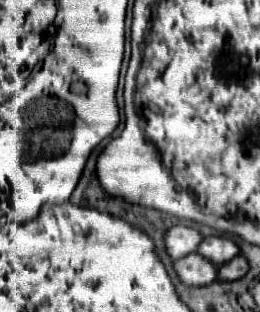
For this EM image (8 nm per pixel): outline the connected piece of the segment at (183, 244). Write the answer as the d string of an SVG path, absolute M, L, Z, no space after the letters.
M176 225L176 227L170 227L164 235L164 247L166 247L166 253L172 257L172 259L180 259L192 251L196 251L196 247L200 245L202 241L202 235L186 225Z

